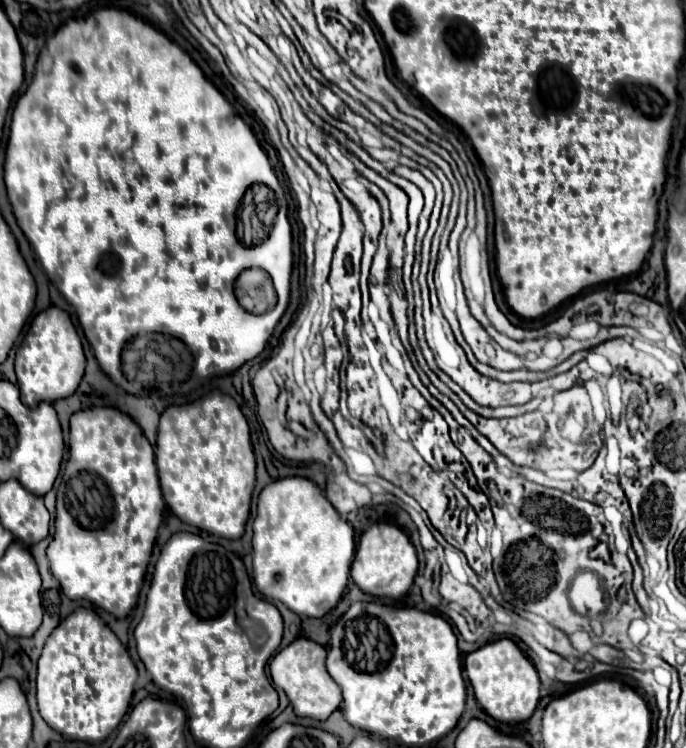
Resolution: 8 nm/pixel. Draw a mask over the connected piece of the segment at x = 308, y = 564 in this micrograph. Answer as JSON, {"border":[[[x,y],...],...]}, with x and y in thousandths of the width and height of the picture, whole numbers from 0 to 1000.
{"border":[[[411,638],[391,646],[376,662],[376,686],[370,694],[367,755],[373,787],[399,803],[411,803],[420,814],[440,825],[472,825],[496,803],[519,737],[513,702],[484,678],[469,654],[449,638]]]}

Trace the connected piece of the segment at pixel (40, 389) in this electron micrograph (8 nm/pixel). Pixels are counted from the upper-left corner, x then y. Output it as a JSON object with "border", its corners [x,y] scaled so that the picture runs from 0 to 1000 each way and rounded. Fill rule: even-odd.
{"border":[[[85,410],[58,416],[44,432],[26,469],[23,469],[23,504],[32,536],[41,544],[52,544],[58,536],[82,536],[111,523],[122,501],[122,469],[117,451],[99,418]]]}

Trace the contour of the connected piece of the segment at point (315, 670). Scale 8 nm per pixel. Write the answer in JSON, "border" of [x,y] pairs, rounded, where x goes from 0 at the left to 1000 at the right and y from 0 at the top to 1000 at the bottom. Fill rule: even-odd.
{"border":[[[446,852],[426,857],[417,868],[411,868],[394,886],[394,905],[399,916],[417,924],[429,953],[434,959],[455,959],[472,964],[481,959],[484,951],[496,945],[499,924],[487,913],[487,908],[475,897],[475,868]]]}

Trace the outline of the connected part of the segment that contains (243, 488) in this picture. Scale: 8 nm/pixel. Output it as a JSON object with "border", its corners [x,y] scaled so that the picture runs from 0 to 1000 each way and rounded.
{"border":[[[315,520],[283,539],[242,544],[230,568],[227,624],[239,670],[254,689],[309,715],[353,718],[364,689],[373,614],[362,566],[335,528]]]}

